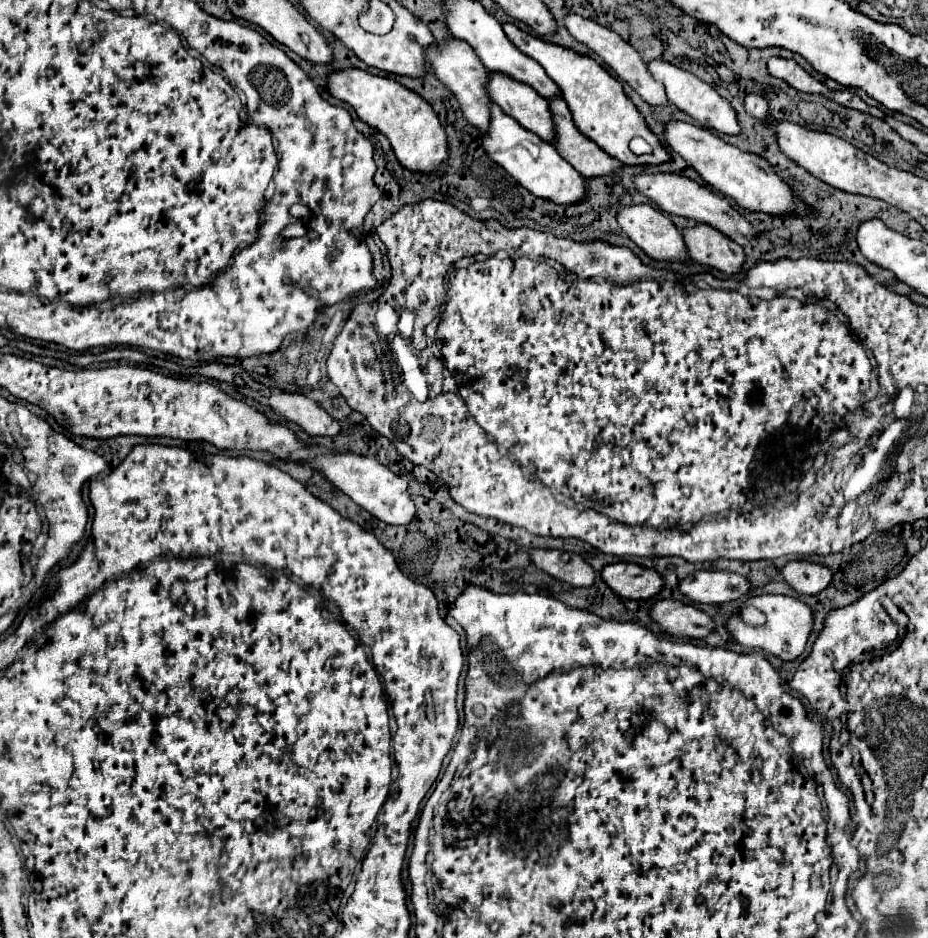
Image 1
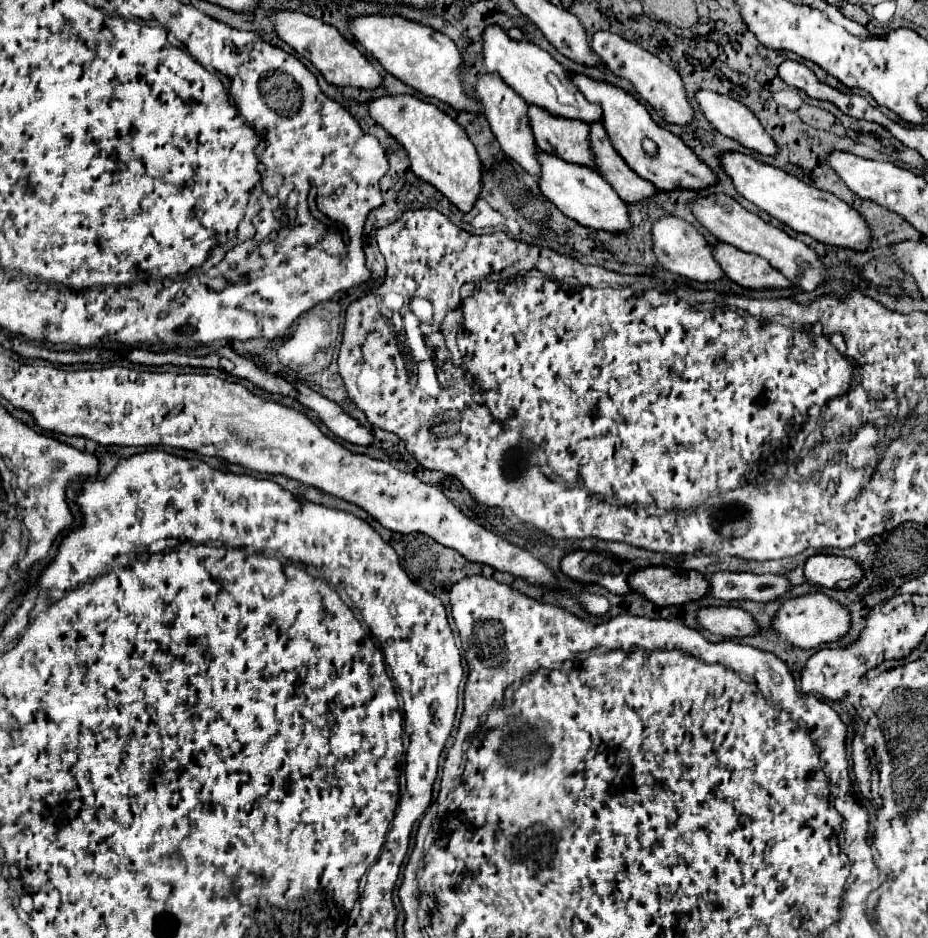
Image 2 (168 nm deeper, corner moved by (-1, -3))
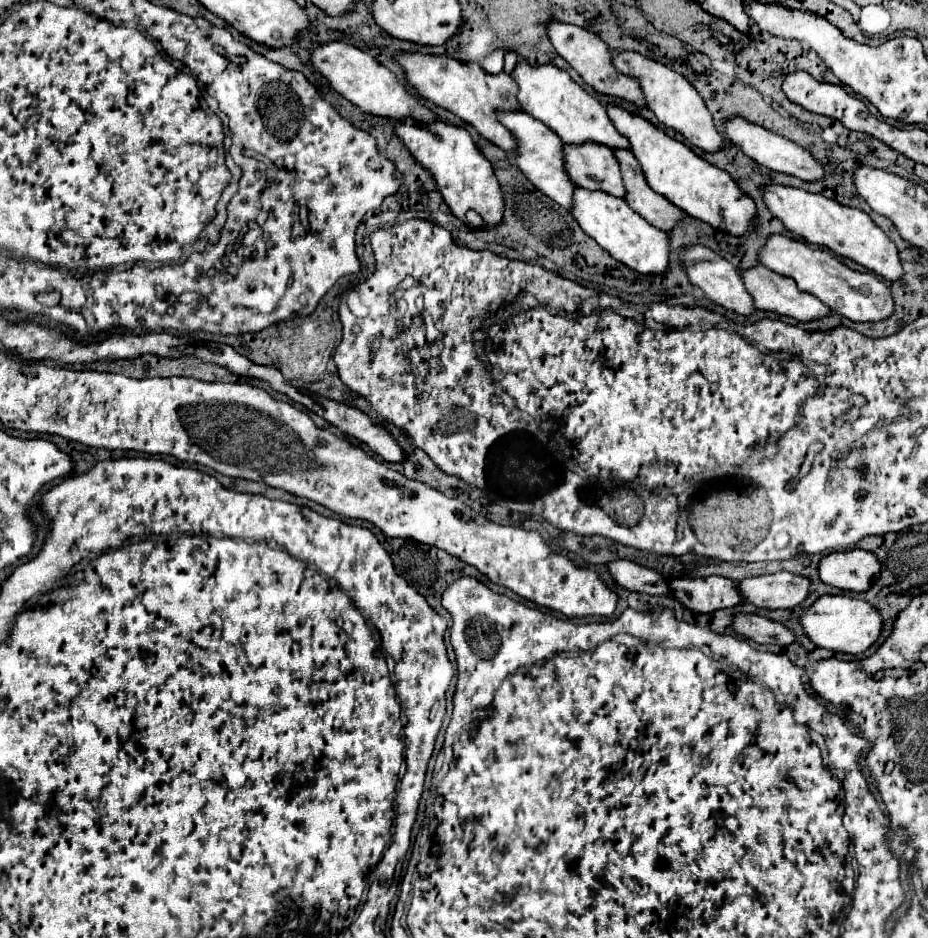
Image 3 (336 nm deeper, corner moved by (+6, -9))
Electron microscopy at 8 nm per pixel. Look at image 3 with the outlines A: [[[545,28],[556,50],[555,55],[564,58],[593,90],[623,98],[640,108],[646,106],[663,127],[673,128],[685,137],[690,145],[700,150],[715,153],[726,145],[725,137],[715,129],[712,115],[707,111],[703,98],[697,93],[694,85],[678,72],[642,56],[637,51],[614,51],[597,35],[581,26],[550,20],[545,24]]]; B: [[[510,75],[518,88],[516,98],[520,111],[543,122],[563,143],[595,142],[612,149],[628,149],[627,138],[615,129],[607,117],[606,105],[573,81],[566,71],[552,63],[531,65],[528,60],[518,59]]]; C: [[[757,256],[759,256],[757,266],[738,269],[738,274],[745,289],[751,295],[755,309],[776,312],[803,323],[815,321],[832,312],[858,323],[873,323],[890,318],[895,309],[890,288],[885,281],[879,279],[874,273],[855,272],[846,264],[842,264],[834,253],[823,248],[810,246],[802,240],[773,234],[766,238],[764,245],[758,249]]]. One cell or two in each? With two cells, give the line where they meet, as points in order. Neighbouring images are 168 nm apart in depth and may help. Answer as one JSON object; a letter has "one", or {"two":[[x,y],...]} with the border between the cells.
{"A":{"two":[[611,49],[612,65],[620,73],[636,80],[646,105]]},"B":"one","C":{"two":[[759,264],[790,277],[799,289],[815,295],[830,312]]}}

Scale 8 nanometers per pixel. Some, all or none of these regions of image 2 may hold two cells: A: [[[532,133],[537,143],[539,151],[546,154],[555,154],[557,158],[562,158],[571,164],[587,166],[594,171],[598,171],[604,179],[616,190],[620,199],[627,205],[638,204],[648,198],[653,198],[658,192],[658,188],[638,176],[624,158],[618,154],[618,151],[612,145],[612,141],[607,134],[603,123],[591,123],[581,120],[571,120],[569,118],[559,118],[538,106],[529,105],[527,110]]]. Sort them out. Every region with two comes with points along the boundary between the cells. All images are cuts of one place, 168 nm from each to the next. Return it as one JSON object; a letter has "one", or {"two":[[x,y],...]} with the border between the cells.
{"A":{"two":[[589,125],[589,143],[594,154],[594,164],[597,170]]}}

